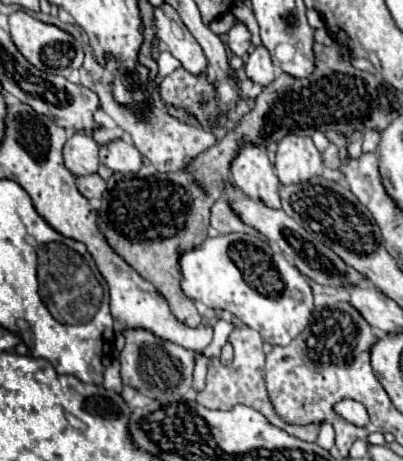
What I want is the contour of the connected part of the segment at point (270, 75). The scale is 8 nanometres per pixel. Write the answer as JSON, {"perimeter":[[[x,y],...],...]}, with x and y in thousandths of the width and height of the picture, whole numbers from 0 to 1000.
{"perimeter":[[[645,100],[615,117],[605,152],[610,152],[610,165],[645,187],[665,187],[680,174],[680,139],[655,100]]]}

